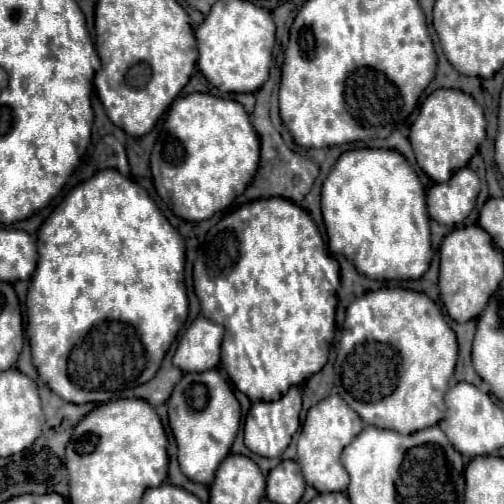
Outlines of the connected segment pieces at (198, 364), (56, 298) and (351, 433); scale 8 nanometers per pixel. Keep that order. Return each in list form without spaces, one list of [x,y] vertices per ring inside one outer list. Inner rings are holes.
[[[197,316],[179,340],[173,364],[183,372],[205,372],[219,364],[223,326]]]
[[[113,168],[97,172],[87,182],[75,186],[69,192],[69,196],[53,210],[53,214],[43,222],[37,234],[37,248],[39,248],[39,262],[31,278],[33,286],[29,284],[29,292],[27,292],[27,338],[31,344],[33,366],[37,368],[41,380],[49,386],[49,390],[55,392],[59,398],[63,398],[65,402],[87,404],[87,402],[107,402],[111,398],[117,398],[117,394],[127,388],[135,388],[139,384],[149,382],[157,374],[165,352],[169,350],[181,326],[185,324],[189,314],[189,302],[187,302],[187,292],[183,282],[185,242],[181,234],[161,214],[157,204],[149,198],[145,188],[141,188],[131,177],[123,176]]]
[[[333,394],[313,408],[309,408],[307,418],[303,422],[301,434],[297,438],[297,462],[303,470],[305,482],[311,484],[317,492],[345,492],[349,484],[349,476],[339,460],[343,448],[363,430],[363,420],[359,420],[359,414],[347,404],[343,404],[343,398]]]

